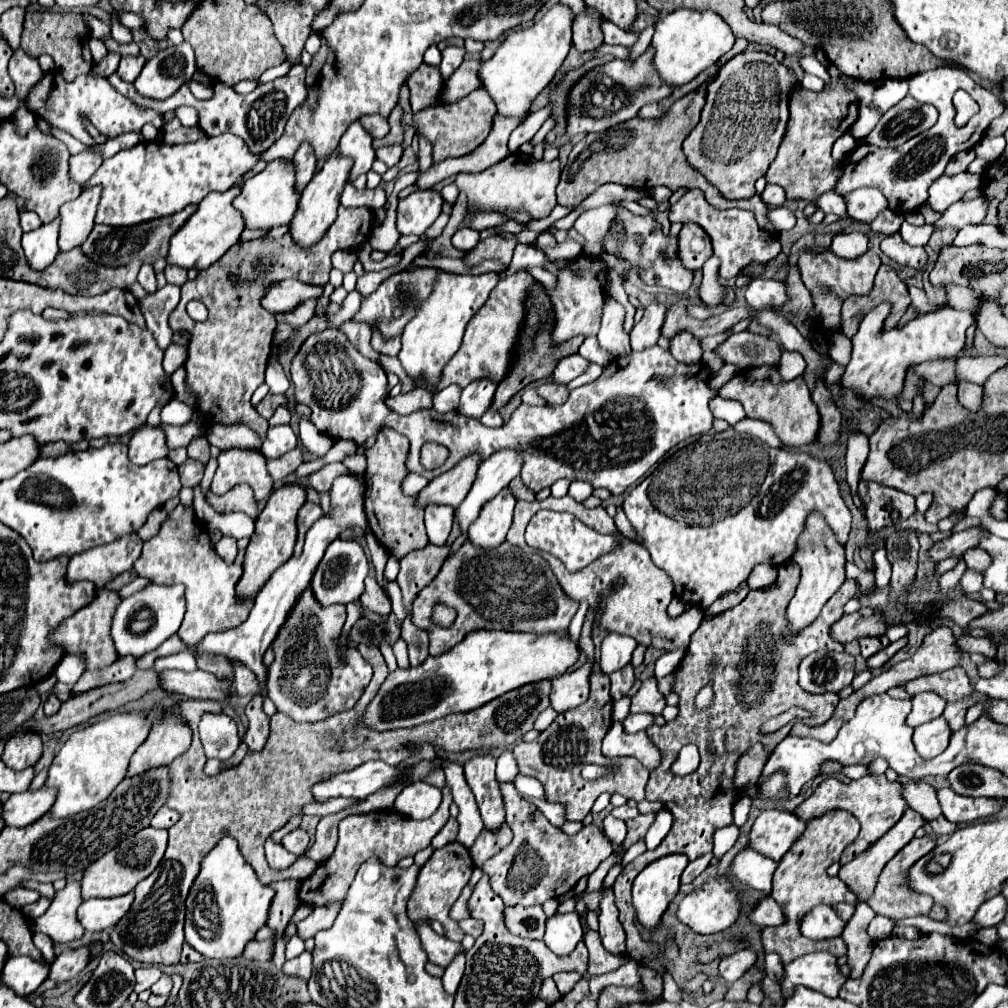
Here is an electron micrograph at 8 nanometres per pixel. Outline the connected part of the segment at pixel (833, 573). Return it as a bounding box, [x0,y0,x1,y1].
[786,514,846,634]

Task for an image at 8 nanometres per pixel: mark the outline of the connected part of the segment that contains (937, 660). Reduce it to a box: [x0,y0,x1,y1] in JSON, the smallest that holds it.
[830,624,962,718]

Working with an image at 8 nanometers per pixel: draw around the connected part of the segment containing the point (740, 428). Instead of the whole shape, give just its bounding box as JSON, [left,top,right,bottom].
[732,418,782,448]

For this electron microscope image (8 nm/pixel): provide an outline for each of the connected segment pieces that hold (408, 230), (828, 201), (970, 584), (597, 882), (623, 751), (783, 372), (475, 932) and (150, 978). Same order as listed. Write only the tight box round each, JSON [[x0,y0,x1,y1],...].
[[396,190,442,236],[816,192,848,216],[960,570,982,594],[588,852,620,892],[602,722,660,772],[778,350,804,380],[460,918,482,938],[134,966,162,992]]

